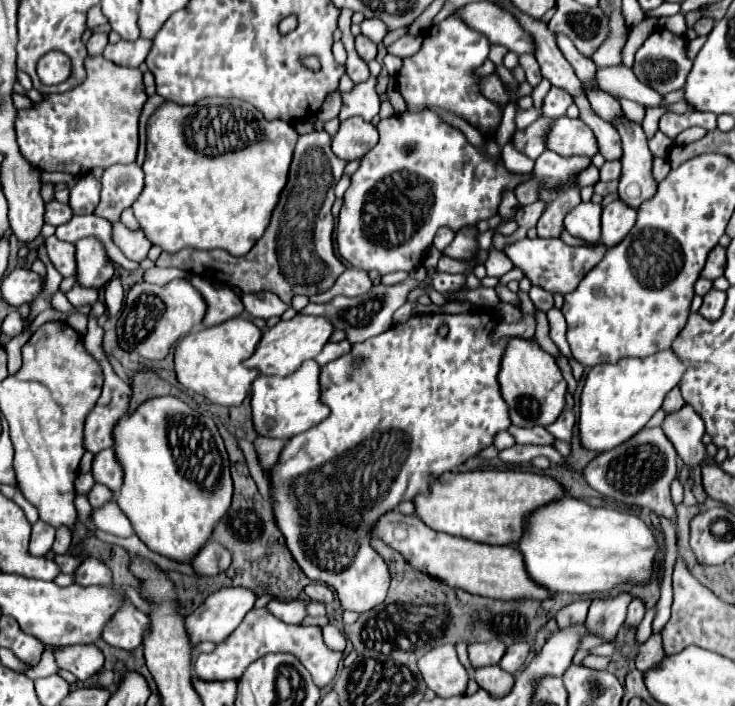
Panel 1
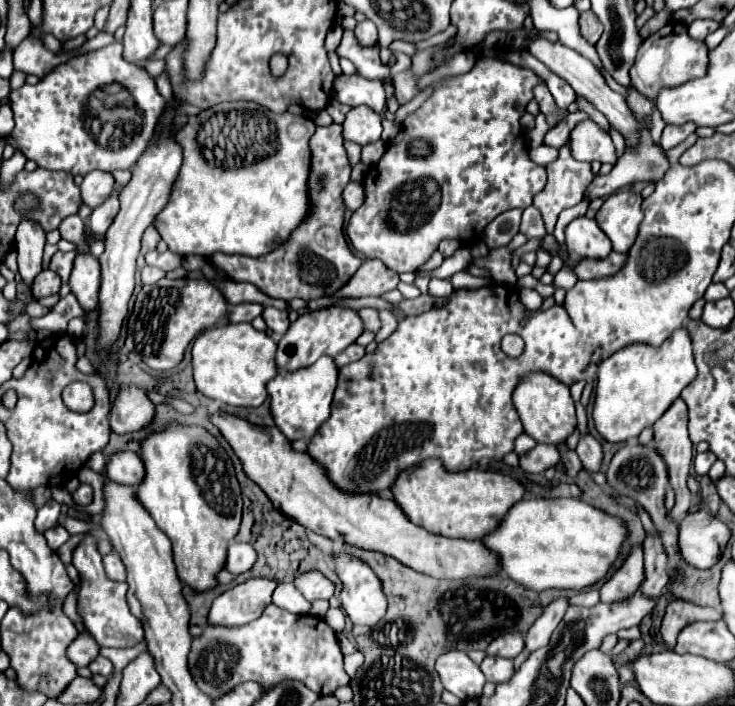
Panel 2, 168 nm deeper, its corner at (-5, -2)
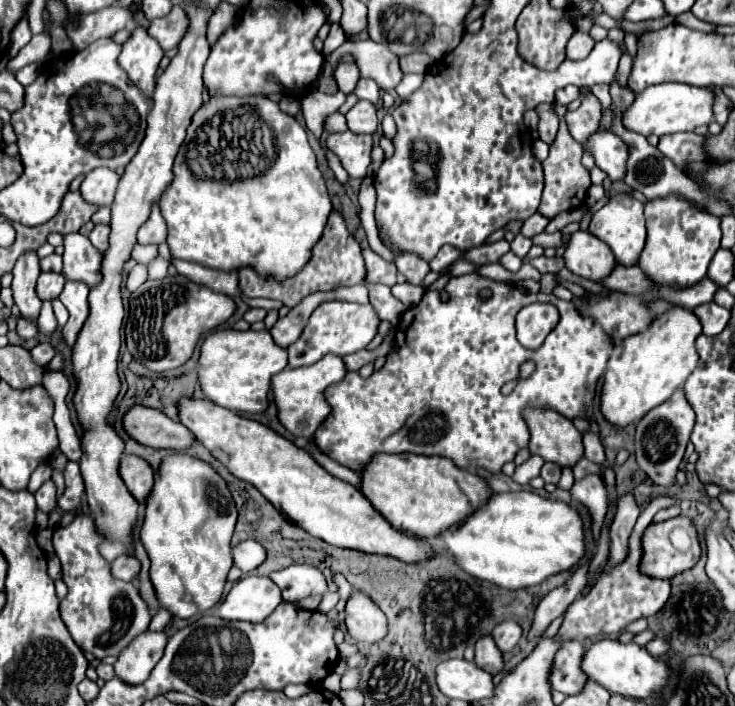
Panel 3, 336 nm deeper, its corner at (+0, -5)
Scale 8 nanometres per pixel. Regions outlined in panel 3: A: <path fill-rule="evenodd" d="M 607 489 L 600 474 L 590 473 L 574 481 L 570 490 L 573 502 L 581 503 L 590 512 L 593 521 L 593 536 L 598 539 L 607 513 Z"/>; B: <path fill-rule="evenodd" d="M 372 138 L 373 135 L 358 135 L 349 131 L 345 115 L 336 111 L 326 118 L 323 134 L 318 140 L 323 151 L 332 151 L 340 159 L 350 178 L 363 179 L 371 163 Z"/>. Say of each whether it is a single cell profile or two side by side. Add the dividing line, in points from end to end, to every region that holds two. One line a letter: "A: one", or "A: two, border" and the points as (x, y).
A: one
B: two, border (348, 131), (334, 133), (330, 136), (325, 142), (329, 150)

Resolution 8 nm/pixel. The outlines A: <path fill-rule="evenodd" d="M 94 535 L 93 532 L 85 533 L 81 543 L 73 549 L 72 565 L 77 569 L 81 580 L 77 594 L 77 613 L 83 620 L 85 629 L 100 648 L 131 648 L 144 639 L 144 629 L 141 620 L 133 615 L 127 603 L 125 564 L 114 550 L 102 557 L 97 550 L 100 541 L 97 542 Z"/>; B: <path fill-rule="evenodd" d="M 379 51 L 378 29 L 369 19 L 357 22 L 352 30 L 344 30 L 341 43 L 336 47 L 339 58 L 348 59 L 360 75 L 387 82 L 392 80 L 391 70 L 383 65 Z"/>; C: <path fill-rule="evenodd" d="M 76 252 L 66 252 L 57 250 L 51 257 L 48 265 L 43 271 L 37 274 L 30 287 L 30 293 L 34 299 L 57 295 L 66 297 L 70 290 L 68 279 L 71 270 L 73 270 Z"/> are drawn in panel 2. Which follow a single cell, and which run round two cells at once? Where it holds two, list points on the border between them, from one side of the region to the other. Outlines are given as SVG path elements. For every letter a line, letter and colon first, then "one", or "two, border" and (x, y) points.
A: two, border (103, 557), (102, 564), (105, 573), (113, 580), (125, 582)
B: two, border (352, 29), (355, 38), (361, 44), (377, 44)
C: two, border (46, 266), (53, 270), (61, 279), (59, 293)

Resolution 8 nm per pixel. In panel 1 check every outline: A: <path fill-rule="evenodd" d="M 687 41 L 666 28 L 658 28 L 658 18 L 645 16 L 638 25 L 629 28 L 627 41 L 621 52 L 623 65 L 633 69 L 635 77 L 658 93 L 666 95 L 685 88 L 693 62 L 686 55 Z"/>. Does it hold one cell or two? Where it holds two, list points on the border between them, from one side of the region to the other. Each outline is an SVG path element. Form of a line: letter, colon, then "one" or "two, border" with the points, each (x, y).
A: two, border (658, 28), (645, 39), (634, 53), (631, 68)

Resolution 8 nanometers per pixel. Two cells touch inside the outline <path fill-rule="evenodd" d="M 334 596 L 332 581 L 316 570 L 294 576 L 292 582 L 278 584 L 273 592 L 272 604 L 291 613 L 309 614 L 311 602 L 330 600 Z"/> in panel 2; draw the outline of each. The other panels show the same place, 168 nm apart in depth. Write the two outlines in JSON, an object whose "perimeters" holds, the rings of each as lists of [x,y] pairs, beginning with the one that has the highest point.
{"perimeters":[[[[316,570],[306,571],[294,576],[293,586],[303,595],[307,601],[330,600],[334,596],[332,581],[321,572]]],[[[293,582],[278,584],[273,592],[272,604],[297,614],[309,614],[311,609],[311,602],[303,598],[303,595],[293,586]]]]}

